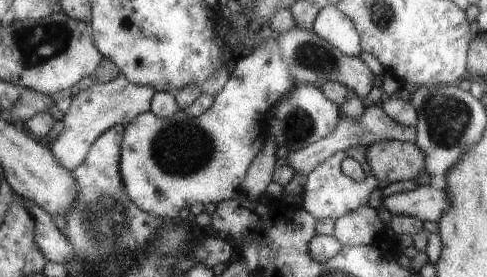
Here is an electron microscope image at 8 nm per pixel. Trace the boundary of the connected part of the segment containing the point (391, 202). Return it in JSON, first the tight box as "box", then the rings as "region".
{"box":[380,180,449,221],"region":[[[423,180],[413,191],[395,193],[384,197],[380,207],[393,215],[403,215],[426,221],[438,221],[448,207],[449,197],[444,189],[438,189]]]}

